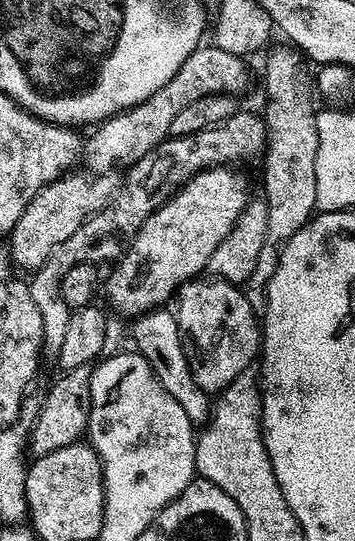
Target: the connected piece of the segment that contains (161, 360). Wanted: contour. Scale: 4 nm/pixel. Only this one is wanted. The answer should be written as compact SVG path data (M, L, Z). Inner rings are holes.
M155 310L143 312L141 316L133 321L134 344L133 347L152 366L160 386L184 406L184 414L188 414L191 424L202 426L209 421L212 415L212 396L198 385L192 370L188 366L188 358L184 354L182 335L178 329L178 317L173 311Z

